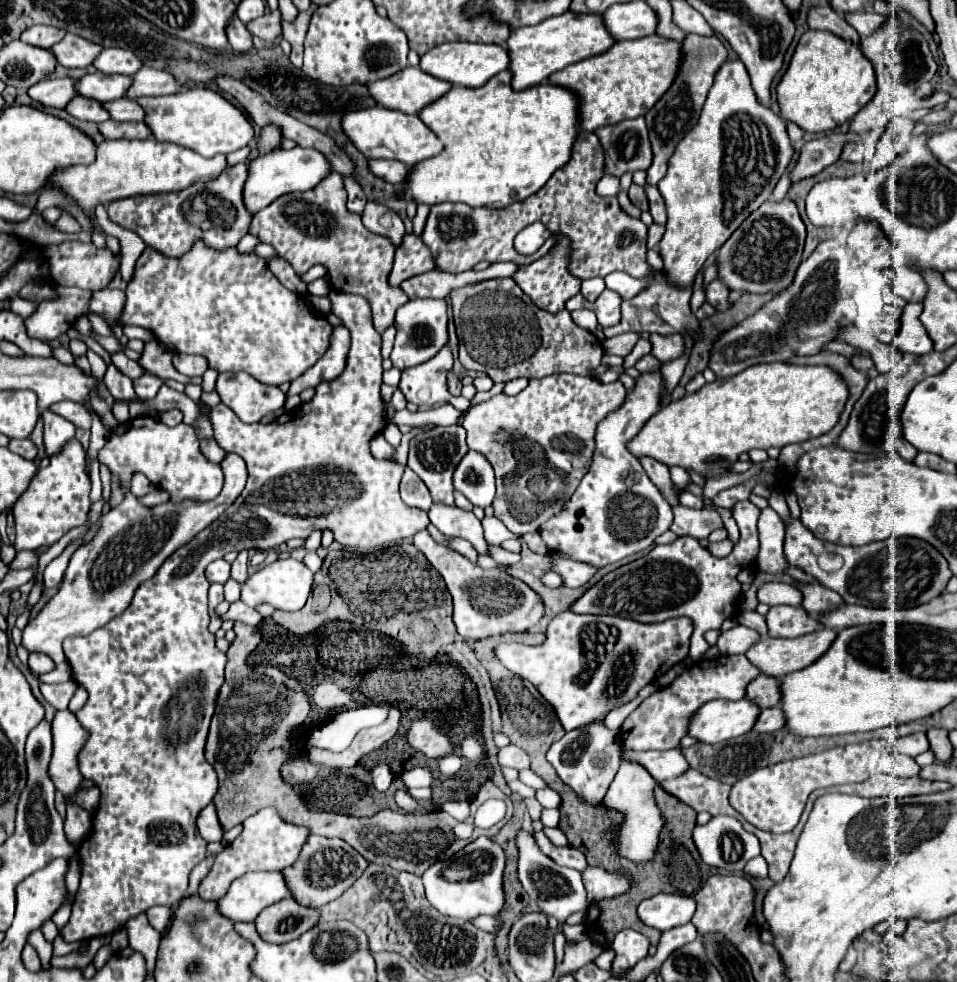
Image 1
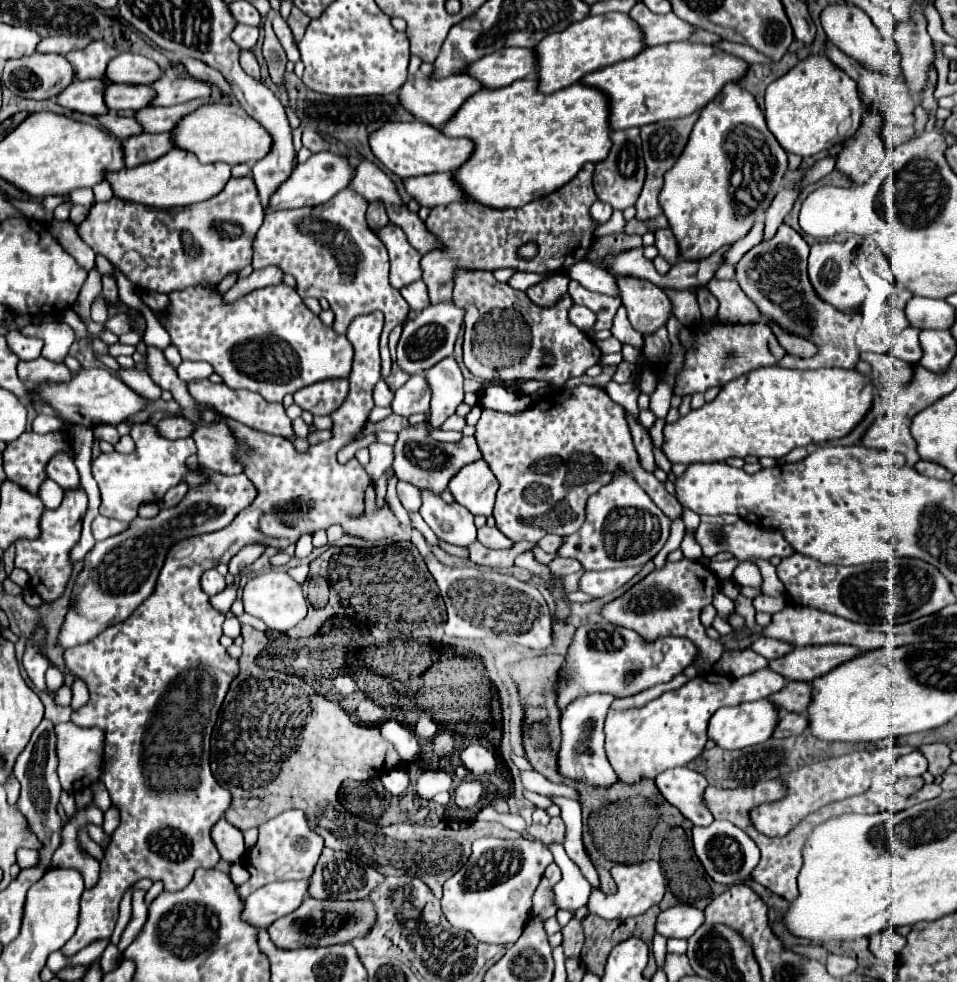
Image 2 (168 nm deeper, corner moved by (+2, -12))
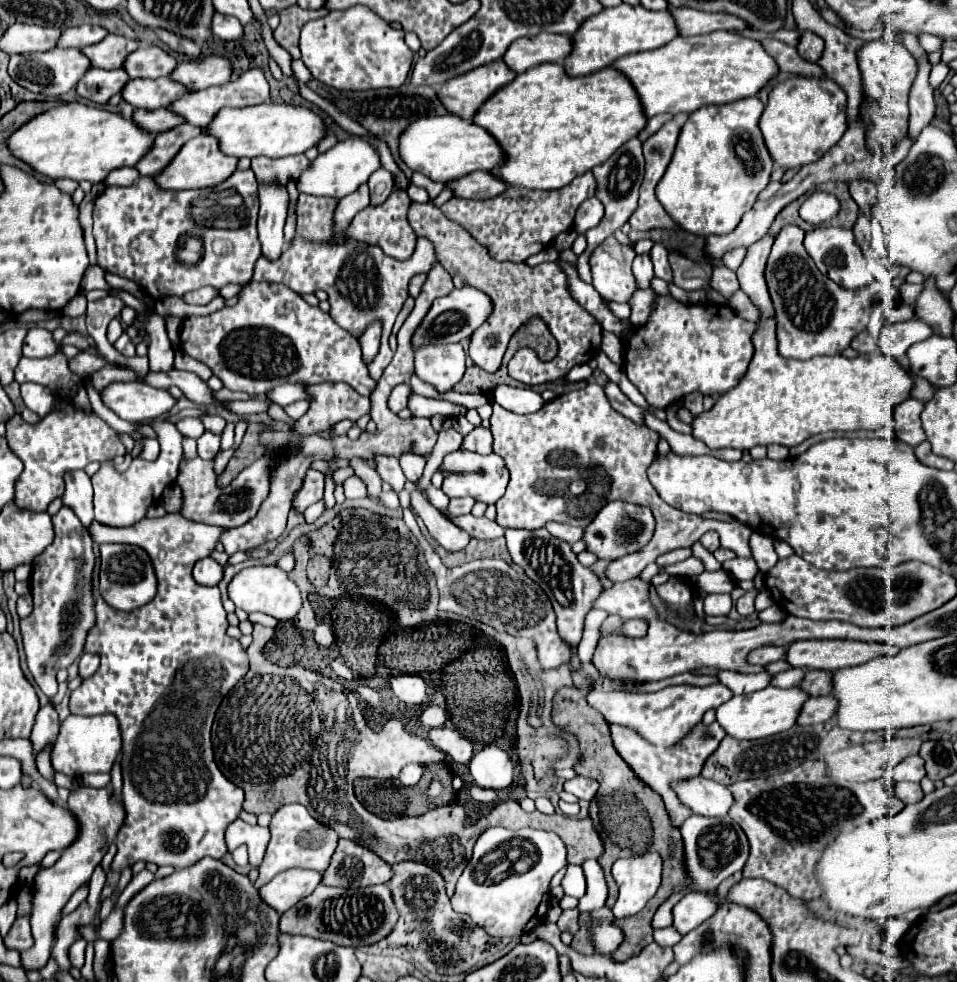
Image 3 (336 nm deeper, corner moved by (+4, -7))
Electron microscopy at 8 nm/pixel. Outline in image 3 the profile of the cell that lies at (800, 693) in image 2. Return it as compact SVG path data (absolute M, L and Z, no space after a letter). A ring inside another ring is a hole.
M808 670L800 688L810 692L810 696L826 696L832 692L832 672L826 670Z

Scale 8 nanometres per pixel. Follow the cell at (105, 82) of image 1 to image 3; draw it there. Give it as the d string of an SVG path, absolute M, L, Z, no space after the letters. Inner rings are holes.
M170 78L158 80L130 80L122 90L122 98L130 102L134 108L156 110L166 108L168 104L180 100L190 90L184 84L178 84Z

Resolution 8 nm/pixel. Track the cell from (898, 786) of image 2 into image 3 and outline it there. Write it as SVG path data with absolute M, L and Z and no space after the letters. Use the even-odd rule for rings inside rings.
M896 782L896 798L902 800L904 804L916 804L924 798L924 792L920 784L910 784L910 782Z

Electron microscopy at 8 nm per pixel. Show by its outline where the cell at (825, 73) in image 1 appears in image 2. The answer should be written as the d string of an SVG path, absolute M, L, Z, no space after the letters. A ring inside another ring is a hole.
M810 55L810 57L802 59L784 77L776 79L766 89L766 123L768 123L768 129L776 135L776 139L780 141L780 145L788 153L796 153L800 157L816 155L824 149L830 149L836 143L850 139L856 133L856 129L860 127L864 111L866 111L866 107L860 101L856 81L852 81L852 77L848 77L842 69L836 69L836 65L830 59L826 59L824 55Z

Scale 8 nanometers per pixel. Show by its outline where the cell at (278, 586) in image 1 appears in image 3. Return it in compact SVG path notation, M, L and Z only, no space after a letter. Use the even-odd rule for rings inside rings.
M250 566L250 568L244 568L228 584L228 598L236 604L236 608L246 610L248 614L250 612L264 612L268 616L274 616L276 620L292 620L302 606L298 586L278 566Z

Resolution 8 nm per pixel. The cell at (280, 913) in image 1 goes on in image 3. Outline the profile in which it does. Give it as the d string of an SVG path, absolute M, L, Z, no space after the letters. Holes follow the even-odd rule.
M320 884L310 896L282 914L280 932L304 934L320 940L330 940L340 946L362 948L384 940L398 922L398 910L388 884L366 888L330 888Z

